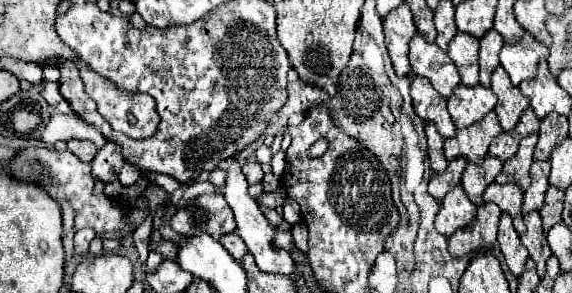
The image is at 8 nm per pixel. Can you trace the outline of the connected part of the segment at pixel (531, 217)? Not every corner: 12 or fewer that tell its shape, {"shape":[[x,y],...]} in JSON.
{"shape":[[538,211],[524,215],[520,237],[542,277],[552,255]]}

